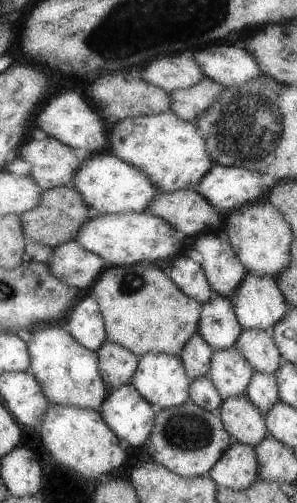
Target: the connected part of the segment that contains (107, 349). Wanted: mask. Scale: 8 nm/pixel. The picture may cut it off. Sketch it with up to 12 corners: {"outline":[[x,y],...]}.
{"outline":[[109,341],[97,350],[110,390],[131,382],[136,354]]}

